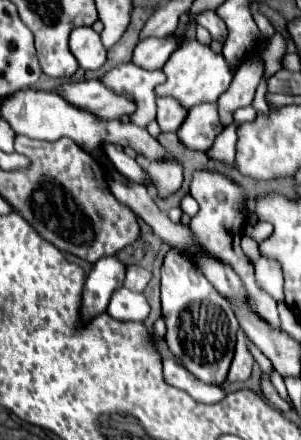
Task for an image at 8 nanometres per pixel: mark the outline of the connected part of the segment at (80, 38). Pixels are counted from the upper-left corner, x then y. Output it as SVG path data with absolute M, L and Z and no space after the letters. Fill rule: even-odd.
M74 28L70 34L70 52L84 70L98 70L106 62L106 48L92 28Z

